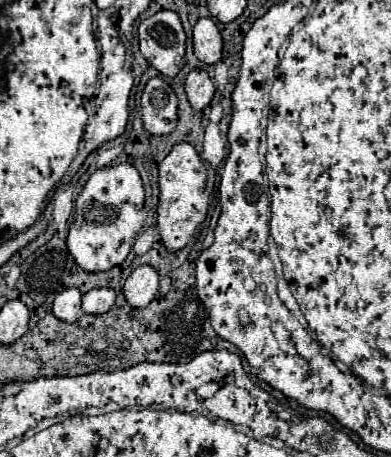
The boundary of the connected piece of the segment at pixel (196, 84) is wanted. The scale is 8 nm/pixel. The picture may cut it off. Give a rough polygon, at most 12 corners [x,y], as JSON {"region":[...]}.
{"region":[[194,69],[184,89],[194,111],[208,107],[216,91],[206,71]]}

